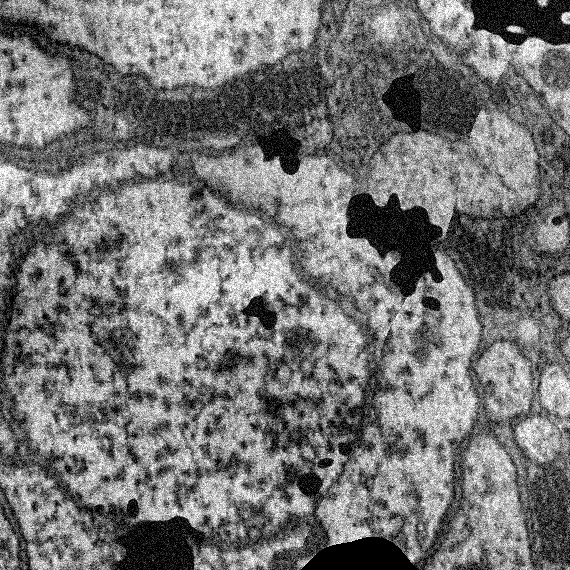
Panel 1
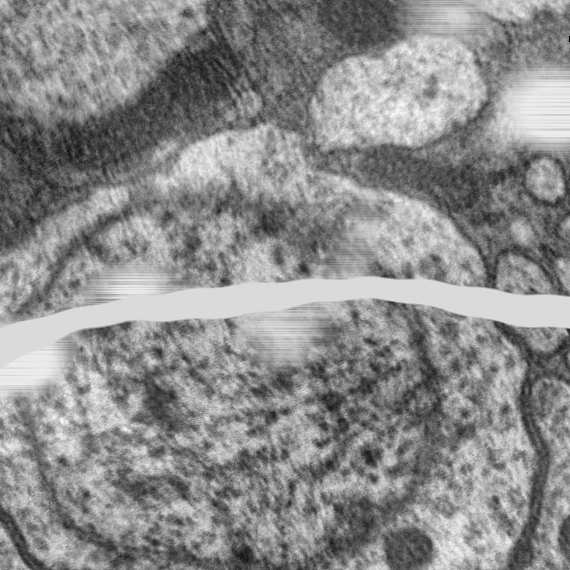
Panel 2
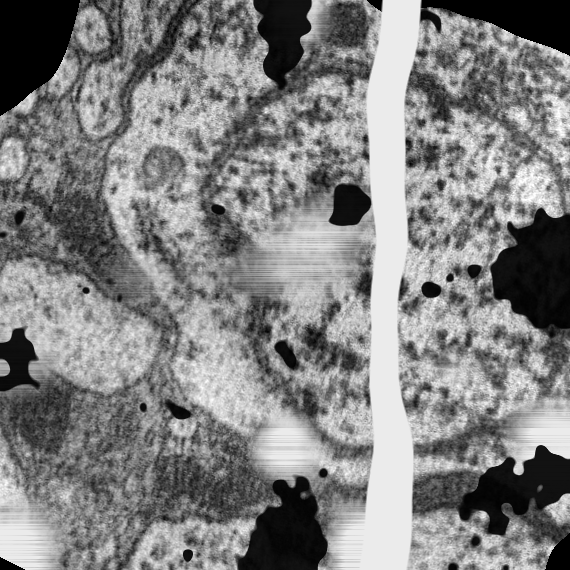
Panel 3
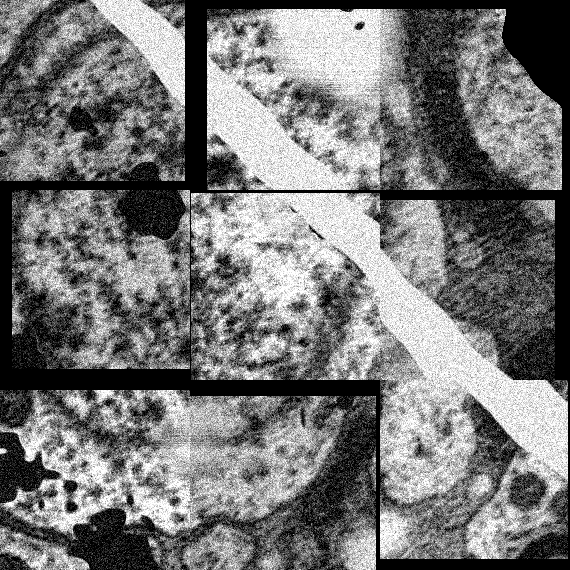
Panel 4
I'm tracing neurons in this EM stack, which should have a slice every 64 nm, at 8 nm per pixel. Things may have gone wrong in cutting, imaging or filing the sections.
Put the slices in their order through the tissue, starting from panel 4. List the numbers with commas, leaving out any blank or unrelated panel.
4, 2, 1, 3

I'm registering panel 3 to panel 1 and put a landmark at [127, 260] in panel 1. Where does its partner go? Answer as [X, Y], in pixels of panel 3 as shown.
[421, 384]

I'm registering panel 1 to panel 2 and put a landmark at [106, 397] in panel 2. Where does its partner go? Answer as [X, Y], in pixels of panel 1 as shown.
[82, 309]

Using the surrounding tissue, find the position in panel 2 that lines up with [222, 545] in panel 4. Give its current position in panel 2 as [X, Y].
[515, 286]

